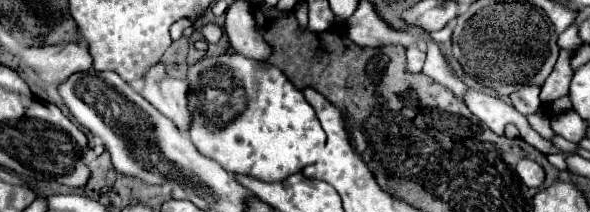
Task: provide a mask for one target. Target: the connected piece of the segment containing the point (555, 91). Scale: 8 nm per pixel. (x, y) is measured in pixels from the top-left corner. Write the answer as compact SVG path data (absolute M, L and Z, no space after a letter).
M560 49L560 57L556 61L556 67L554 71L550 73L550 77L546 79L542 91L540 91L540 101L542 103L552 103L552 101L558 101L562 97L566 97L568 93L568 87L570 87L570 79L572 79L572 65L570 65L570 59L572 59L574 51L570 49Z

